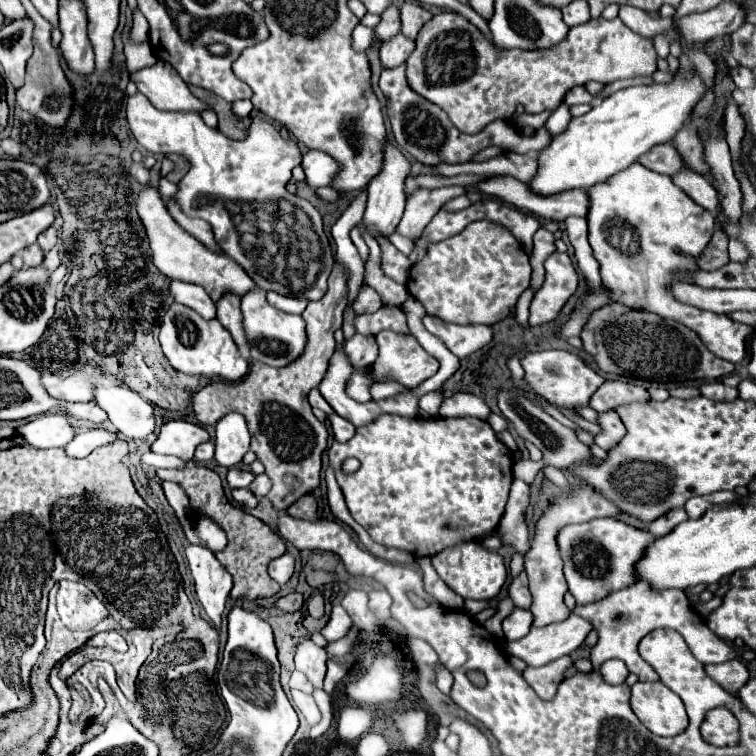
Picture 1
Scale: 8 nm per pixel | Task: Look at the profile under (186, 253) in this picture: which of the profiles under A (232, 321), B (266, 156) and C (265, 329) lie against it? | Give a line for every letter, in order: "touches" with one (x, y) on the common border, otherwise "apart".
A: touches (228, 293)
B: touches (240, 266)
C: touches (248, 291)

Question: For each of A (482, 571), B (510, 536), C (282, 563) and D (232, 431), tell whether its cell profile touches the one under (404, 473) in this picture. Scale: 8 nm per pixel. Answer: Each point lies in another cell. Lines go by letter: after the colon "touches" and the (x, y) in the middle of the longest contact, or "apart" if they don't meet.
A: touches (453, 544)
B: touches (506, 503)
C: apart
D: apart

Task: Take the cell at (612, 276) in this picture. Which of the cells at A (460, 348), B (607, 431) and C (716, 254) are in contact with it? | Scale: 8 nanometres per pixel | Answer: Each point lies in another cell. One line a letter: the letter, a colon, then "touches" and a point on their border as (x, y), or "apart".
A: apart
B: apart
C: touches (705, 248)

